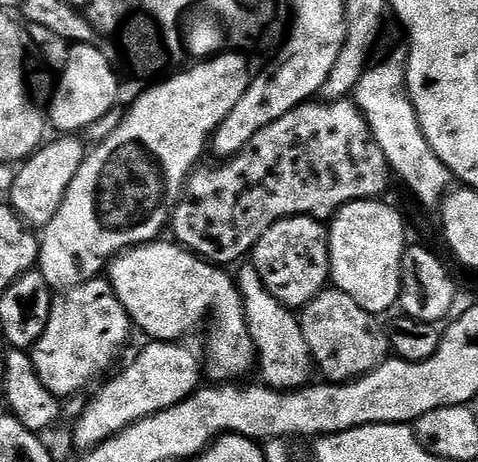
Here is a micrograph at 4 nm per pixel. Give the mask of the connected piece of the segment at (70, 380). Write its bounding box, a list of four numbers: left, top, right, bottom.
[30,278,134,401]

